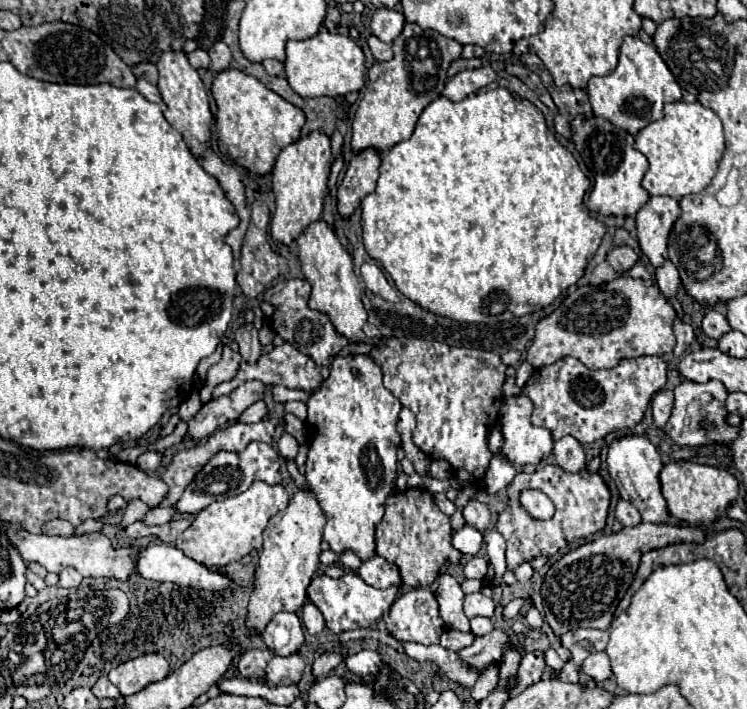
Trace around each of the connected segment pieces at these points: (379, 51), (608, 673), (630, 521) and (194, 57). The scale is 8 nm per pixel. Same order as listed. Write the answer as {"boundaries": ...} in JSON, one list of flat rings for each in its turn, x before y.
{"boundaries":[[[371,36,371,38,367,40,367,44,369,44,371,54,373,54,373,58,375,58,377,62,379,62,379,60,391,60,391,58,393,58,391,46,389,46,389,44,385,44,385,42,381,42,379,38]],[[593,652,585,658,583,662,583,672,587,676,591,676,595,682,603,682,607,678,613,676,613,670,611,670,611,662,609,662,609,656,605,652]],[[619,500,619,502,617,502,615,518,617,518,623,526,637,526,637,524,641,522,639,510,637,510,629,500]],[[197,48,195,52,191,52,187,58,189,58,191,66,197,68,197,70,199,68,209,68,209,54,205,50,201,50,201,48]]]}

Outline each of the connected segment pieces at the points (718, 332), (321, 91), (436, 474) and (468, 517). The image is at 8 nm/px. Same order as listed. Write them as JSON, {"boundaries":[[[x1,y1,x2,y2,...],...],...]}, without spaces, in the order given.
{"boundaries":[[[711,310,711,312,705,314,701,328,703,328,703,332,705,332,709,338,715,338,715,340,719,340,725,332,731,330,731,326,727,324,725,316,719,314,719,312,715,312,715,310]],[[321,30,307,40,289,40,285,46,285,74,291,88,303,98,319,98,319,96,345,96,347,92,357,92,365,84,365,56,363,50,343,34,331,34,329,30]],[[433,460,431,468,429,468,429,474,433,478,449,478,451,464,447,464,447,460]],[[471,500,465,508,463,508,463,518,469,526,477,528,479,532,485,532,491,524,491,514,489,514,489,508,487,504,479,502,479,500]]]}

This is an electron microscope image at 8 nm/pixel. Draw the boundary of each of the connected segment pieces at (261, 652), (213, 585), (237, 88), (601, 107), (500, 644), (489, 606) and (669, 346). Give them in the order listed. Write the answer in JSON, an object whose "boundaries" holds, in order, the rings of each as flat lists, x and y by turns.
{"boundaries":[[[251,648,245,654,241,654,237,668,245,678,249,678,253,674,261,676,265,672,269,660,271,660,271,650,267,650,267,648]],[[167,544,147,546,139,550,139,562,135,570,139,576,149,580,205,588,215,594,223,594,229,588,227,576,211,572,207,566,187,558,179,548]],[[235,68,219,72,213,80,211,94,217,102,215,126,221,142,221,154,255,174,271,172,277,154,301,136,305,114,245,72,239,72]],[[627,36,621,44,617,68,609,76,591,78,587,94,595,116,609,120,629,134,637,134,647,124,663,118,663,106,667,102,681,100,681,86,651,44,645,44,637,36]],[[495,628,495,630,491,630,487,636,475,638,475,642,473,642,471,646,459,650,459,656,461,656,461,660,465,660,469,666,481,670,481,668,485,668,487,664,501,662,501,660,503,660,503,652,505,652,507,648,517,648,517,650,521,650,521,646,515,644,507,632]],[[475,592,475,594,465,596,463,608,469,618,475,618,475,616,489,616,491,618,495,612,495,602,491,598,483,596,481,592]],[[619,276,607,284,579,286,561,306,537,324,537,334,527,350,527,362,543,368,559,358,573,356,587,368,615,368,621,360,637,356,665,356,675,348,671,330,675,318,673,306,659,288,645,286,643,280]]]}

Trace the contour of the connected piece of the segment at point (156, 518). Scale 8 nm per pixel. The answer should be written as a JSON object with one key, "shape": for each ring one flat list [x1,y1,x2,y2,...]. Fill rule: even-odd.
{"shape":[[151,508,151,510,145,514,143,522,145,522,147,526,167,524,167,522,171,522,175,516,177,516,177,510,175,510,175,508]]}

